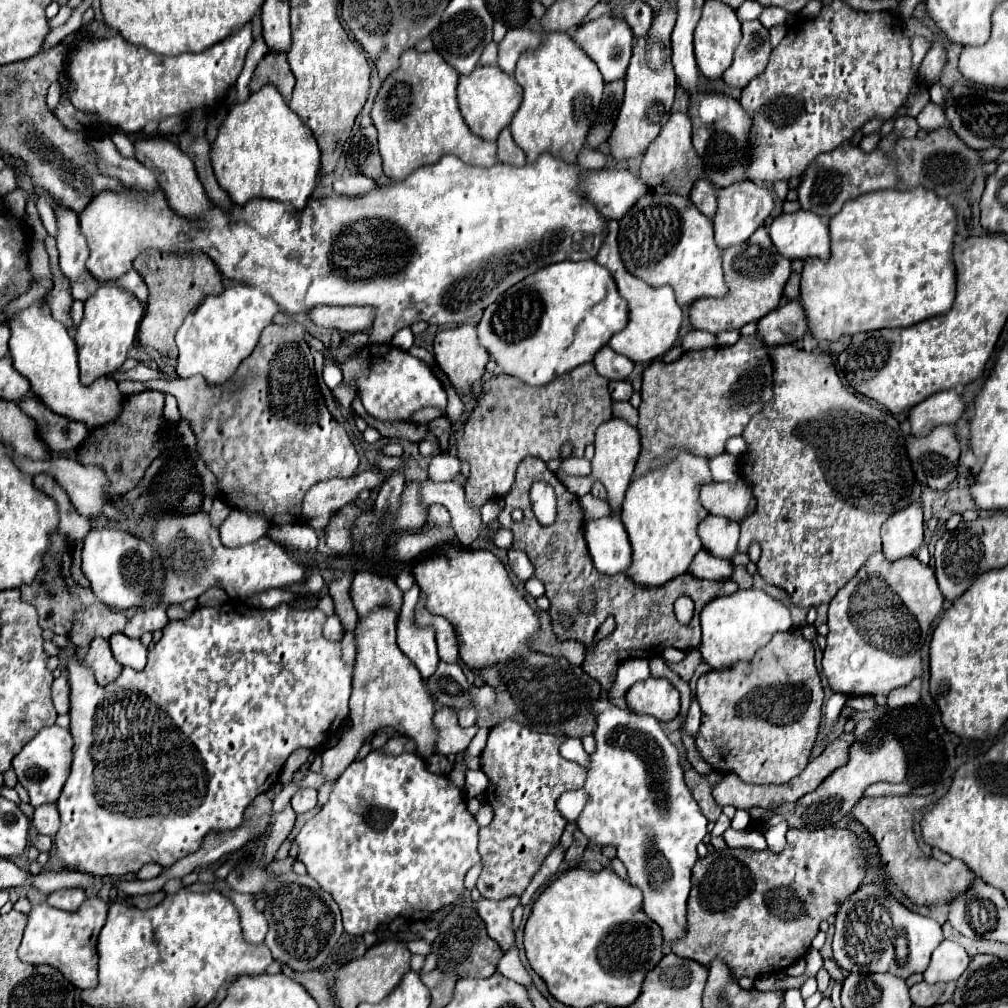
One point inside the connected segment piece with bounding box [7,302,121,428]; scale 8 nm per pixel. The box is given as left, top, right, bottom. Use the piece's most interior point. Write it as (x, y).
(43, 350)

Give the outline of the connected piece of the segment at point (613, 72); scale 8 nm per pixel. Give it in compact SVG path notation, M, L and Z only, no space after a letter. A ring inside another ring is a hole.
M603 14L597 20L591 20L591 22L585 22L583 26L579 26L579 30L575 32L573 38L587 52L587 56L597 64L605 82L615 82L615 80L625 78L625 72L627 72L627 66L631 60L633 38L635 38L625 20Z

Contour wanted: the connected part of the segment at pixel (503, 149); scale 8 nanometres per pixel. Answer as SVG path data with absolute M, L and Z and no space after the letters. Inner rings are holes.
M505 128L505 130L499 134L497 144L499 144L499 152L497 152L499 162L511 164L511 166L525 166L525 164L527 164L525 152L515 144L515 140L513 140L509 128Z

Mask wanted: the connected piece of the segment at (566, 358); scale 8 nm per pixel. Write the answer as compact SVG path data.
M595 260L557 262L537 270L501 294L485 308L477 324L479 342L497 360L501 372L531 386L551 380L587 364L609 338L629 322L627 300L617 290L611 272Z

